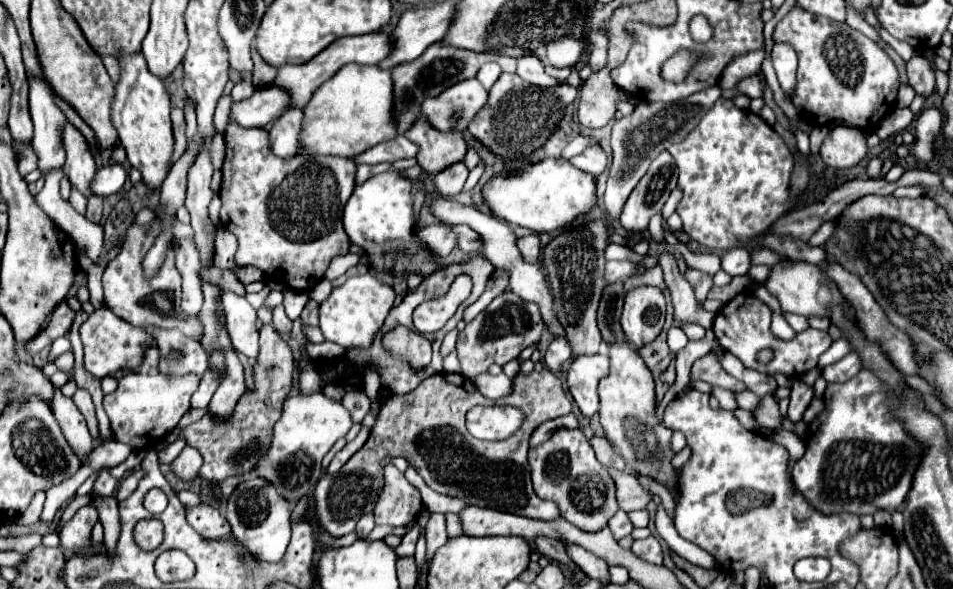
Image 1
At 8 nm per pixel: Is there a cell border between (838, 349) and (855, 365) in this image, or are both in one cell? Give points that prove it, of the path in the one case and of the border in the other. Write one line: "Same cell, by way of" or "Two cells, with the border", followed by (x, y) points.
Two cells, with the border (821, 370), (852, 352)

